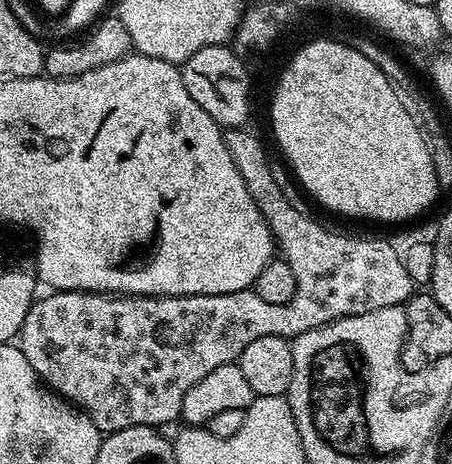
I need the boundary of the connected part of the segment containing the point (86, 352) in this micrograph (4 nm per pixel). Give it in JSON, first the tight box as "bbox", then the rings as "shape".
{"bbox":[18,128,414,436],"shape":[[[228,128],[224,130],[224,143],[230,152],[230,156],[234,160],[234,164],[238,168],[238,172],[242,176],[242,180],[246,184],[246,188],[250,192],[250,196],[254,200],[257,208],[264,213],[264,218],[268,222],[268,226],[272,230],[273,239],[278,247],[279,253],[282,255],[283,261],[290,264],[290,268],[294,272],[294,296],[286,304],[269,304],[268,301],[262,300],[262,296],[258,296],[255,289],[249,288],[239,290],[238,292],[230,292],[229,294],[211,294],[210,296],[159,296],[151,298],[145,294],[130,294],[127,296],[113,296],[110,294],[87,294],[85,290],[57,290],[48,292],[48,295],[37,297],[33,302],[30,312],[26,312],[26,320],[22,324],[18,335],[18,345],[20,351],[26,356],[26,360],[30,360],[30,368],[34,368],[34,372],[40,378],[45,386],[56,391],[61,398],[68,399],[73,406],[84,411],[92,423],[98,427],[101,435],[107,436],[118,432],[122,428],[134,428],[135,426],[155,426],[164,428],[167,422],[177,421],[180,418],[180,409],[182,408],[182,400],[186,396],[186,392],[190,392],[190,388],[194,388],[194,384],[198,384],[202,380],[202,376],[210,376],[210,372],[214,372],[214,368],[222,368],[239,363],[242,356],[242,348],[246,348],[246,344],[250,344],[254,340],[259,340],[262,336],[278,336],[279,338],[294,339],[302,332],[310,332],[319,326],[325,326],[327,322],[333,322],[339,318],[346,316],[354,316],[362,312],[374,312],[378,308],[390,308],[391,306],[404,306],[408,299],[414,293],[414,284],[410,280],[409,274],[406,272],[406,264],[399,249],[395,250],[390,243],[384,238],[351,238],[348,234],[335,234],[332,230],[327,230],[320,222],[315,222],[308,214],[303,214],[290,199],[284,195],[284,190],[280,187],[280,182],[276,179],[276,174],[272,171],[272,166],[268,163],[268,154],[264,151],[264,146],[248,131],[248,128]]]}

